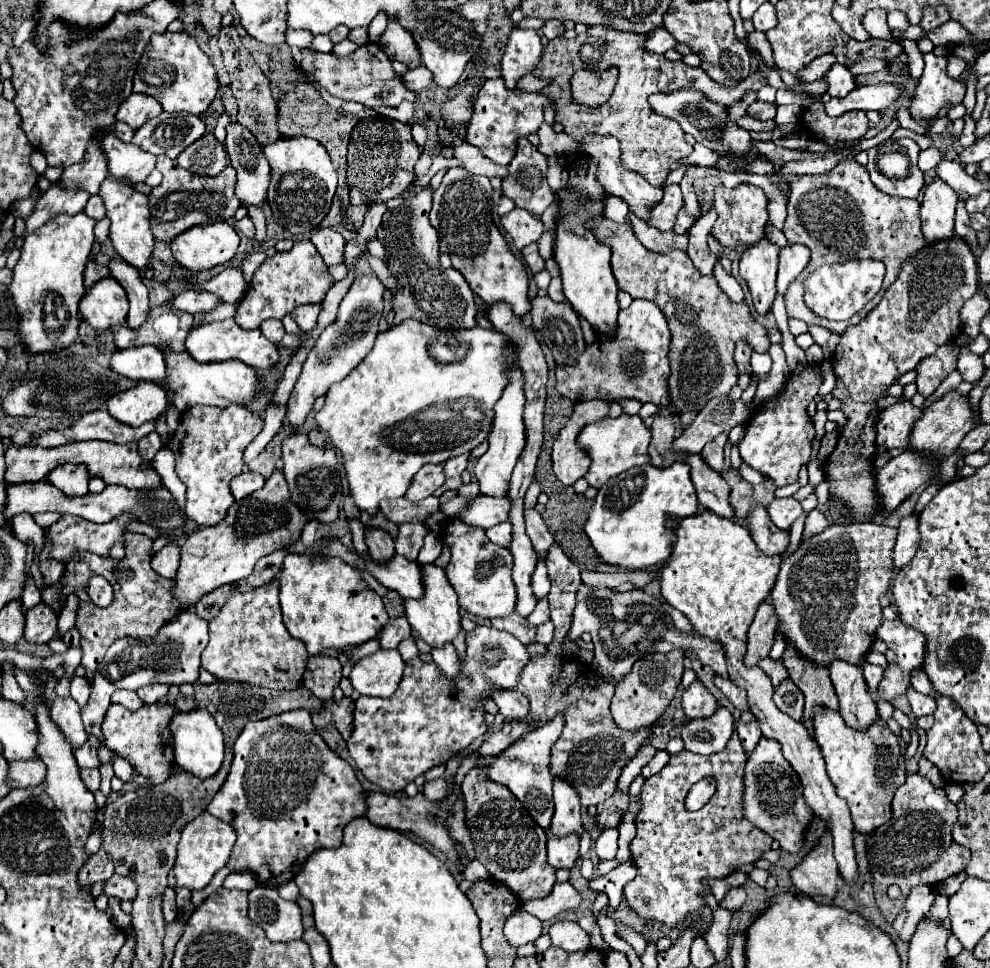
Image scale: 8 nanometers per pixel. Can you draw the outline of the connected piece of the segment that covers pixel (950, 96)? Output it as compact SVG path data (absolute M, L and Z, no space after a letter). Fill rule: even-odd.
M927 52L923 54L923 58L925 70L909 106L909 112L915 120L935 118L941 106L953 106L965 96L965 86L955 84L955 80L947 76L947 56Z

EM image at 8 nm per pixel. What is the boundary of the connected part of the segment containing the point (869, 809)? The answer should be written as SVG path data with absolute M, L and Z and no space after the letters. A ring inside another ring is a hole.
M815 706L813 734L821 746L823 758L827 762L827 774L837 788L837 794L847 800L855 830L869 834L877 826L891 818L891 800L895 790L905 782L905 760L899 738L891 732L885 720L879 716L871 728L857 732L847 726L837 710Z

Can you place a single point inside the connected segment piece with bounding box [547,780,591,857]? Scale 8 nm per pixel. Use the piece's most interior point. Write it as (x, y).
(567, 820)

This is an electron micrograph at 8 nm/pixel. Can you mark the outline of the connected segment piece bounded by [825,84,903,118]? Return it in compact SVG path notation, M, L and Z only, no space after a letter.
M873 84L851 90L845 98L831 98L825 104L829 116L841 116L849 110L883 110L895 106L903 98L903 86L899 84Z

